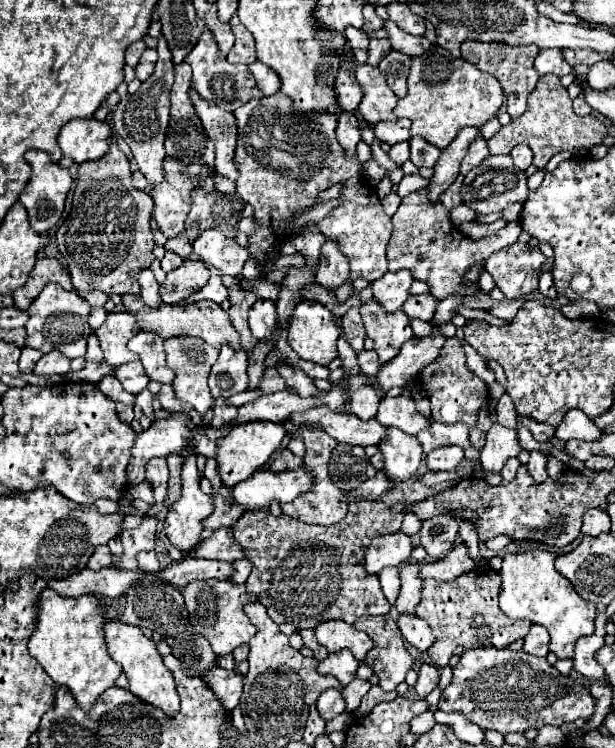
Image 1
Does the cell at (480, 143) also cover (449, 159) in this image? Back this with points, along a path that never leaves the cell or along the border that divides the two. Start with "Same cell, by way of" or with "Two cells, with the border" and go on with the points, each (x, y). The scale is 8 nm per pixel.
Two cells, with the border (460, 174), (460, 166), (464, 156), (468, 153), (469, 145), (479, 135)

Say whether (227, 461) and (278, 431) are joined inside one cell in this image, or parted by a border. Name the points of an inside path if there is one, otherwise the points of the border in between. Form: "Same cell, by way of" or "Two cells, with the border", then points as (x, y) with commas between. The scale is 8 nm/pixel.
Same cell, by way of (238, 461)

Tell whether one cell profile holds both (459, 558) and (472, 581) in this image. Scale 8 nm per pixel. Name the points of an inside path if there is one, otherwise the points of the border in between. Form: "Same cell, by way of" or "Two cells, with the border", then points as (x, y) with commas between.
Two cells, with the border (423, 581), (425, 579), (434, 579), (438, 582), (453, 582), (458, 576), (471, 572), (478, 567)

